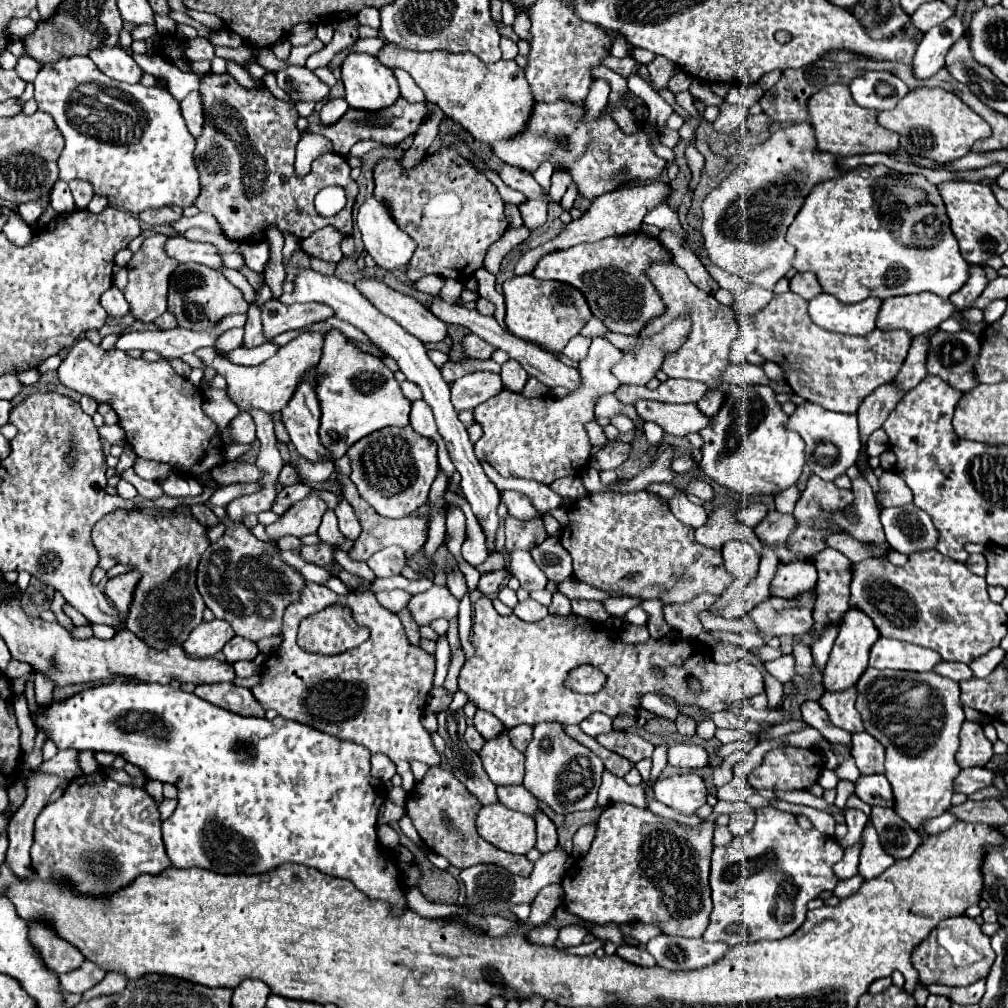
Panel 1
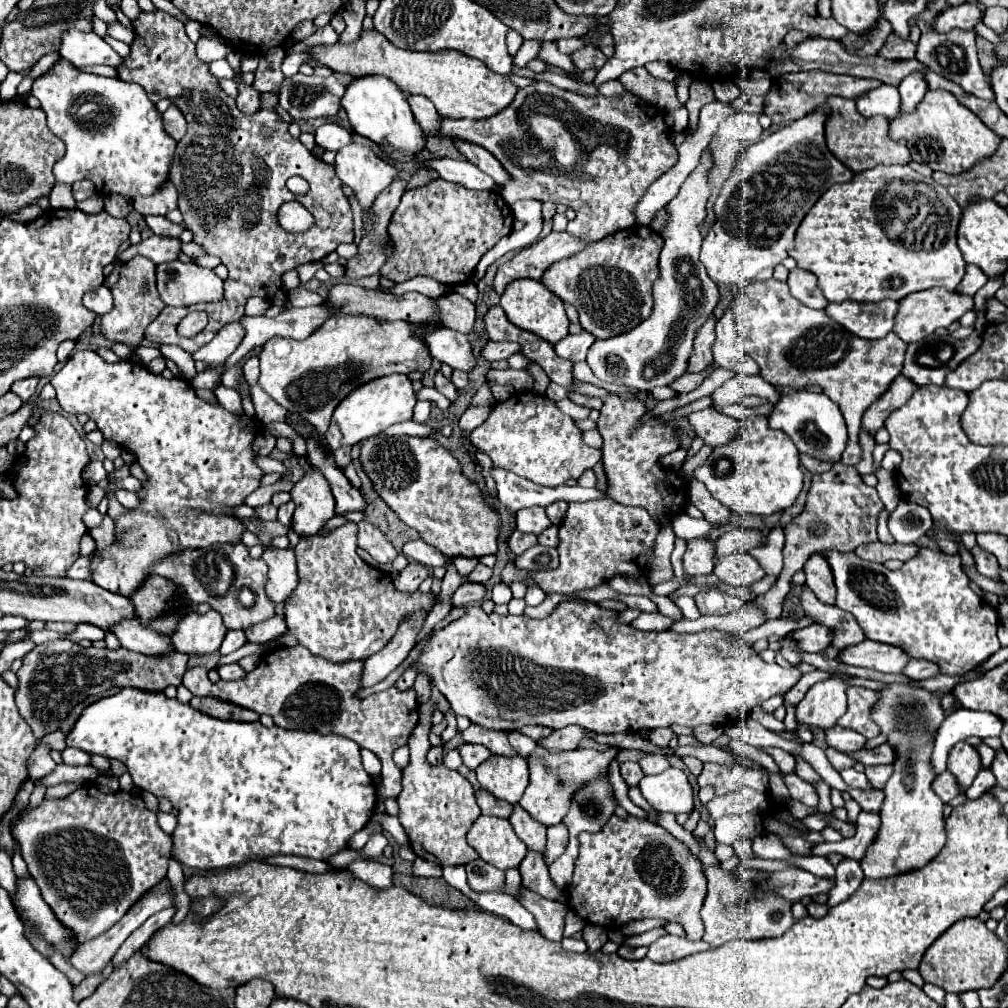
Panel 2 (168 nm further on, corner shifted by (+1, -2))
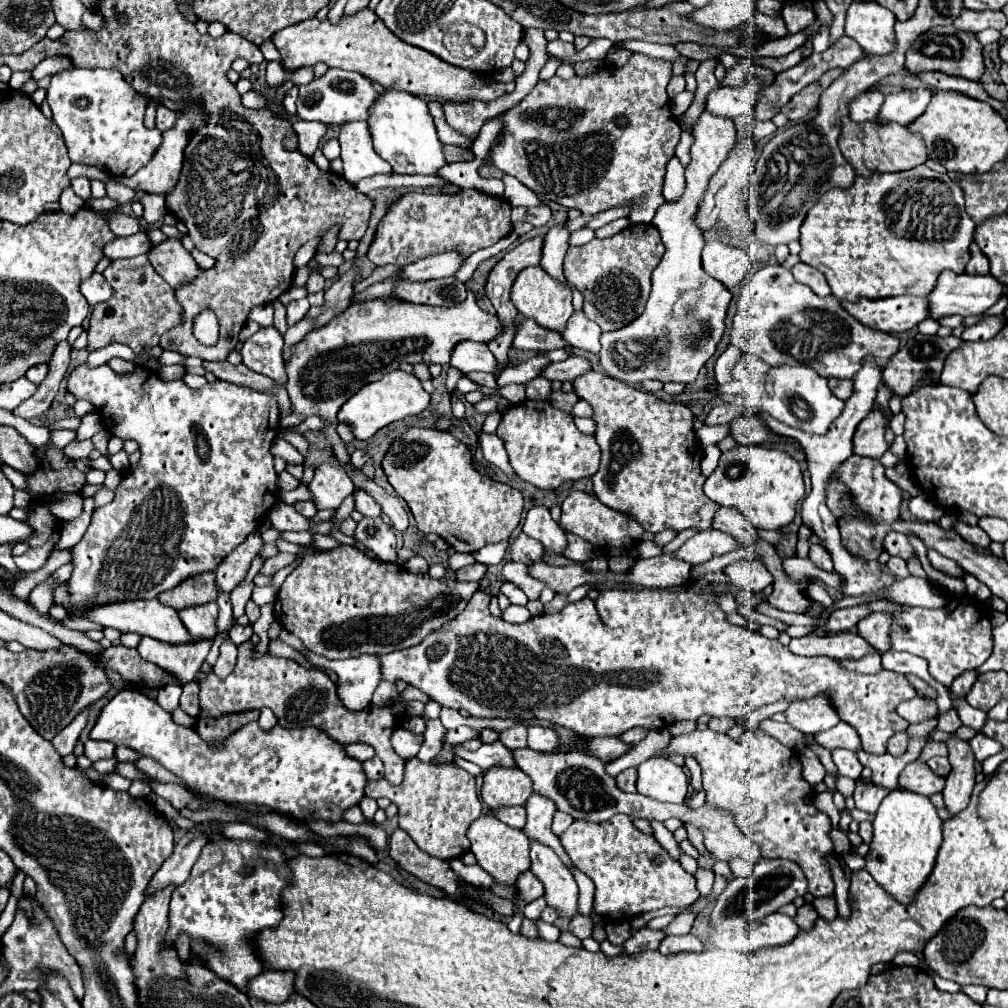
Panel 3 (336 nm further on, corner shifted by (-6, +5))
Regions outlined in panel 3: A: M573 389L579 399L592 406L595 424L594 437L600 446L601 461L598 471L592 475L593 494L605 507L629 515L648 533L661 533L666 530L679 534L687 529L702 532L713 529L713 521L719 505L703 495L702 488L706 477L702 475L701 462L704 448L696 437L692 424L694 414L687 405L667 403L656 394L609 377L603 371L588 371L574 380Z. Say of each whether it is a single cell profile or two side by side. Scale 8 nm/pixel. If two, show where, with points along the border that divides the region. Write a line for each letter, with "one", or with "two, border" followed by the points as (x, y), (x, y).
A: one

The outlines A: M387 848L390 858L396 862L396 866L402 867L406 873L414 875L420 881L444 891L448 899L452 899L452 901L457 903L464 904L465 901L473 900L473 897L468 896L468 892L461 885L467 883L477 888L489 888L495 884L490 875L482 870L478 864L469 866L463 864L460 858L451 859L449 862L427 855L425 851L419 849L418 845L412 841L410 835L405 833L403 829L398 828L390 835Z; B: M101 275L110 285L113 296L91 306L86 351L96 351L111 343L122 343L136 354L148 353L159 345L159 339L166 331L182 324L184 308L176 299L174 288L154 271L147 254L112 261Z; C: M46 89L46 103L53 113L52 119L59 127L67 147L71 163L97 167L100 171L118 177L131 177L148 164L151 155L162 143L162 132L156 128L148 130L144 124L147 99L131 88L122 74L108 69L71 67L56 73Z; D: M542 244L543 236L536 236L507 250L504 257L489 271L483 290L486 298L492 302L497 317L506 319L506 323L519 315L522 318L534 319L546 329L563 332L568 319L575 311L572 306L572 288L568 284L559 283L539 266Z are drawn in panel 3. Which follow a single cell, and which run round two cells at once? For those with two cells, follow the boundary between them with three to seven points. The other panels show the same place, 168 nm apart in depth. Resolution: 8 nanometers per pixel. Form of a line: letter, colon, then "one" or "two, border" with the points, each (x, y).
A: two, border (450, 862), (449, 866), (466, 882)
B: one
C: one
D: two, border (538, 266), (526, 266), (511, 284), (511, 302), (519, 314)

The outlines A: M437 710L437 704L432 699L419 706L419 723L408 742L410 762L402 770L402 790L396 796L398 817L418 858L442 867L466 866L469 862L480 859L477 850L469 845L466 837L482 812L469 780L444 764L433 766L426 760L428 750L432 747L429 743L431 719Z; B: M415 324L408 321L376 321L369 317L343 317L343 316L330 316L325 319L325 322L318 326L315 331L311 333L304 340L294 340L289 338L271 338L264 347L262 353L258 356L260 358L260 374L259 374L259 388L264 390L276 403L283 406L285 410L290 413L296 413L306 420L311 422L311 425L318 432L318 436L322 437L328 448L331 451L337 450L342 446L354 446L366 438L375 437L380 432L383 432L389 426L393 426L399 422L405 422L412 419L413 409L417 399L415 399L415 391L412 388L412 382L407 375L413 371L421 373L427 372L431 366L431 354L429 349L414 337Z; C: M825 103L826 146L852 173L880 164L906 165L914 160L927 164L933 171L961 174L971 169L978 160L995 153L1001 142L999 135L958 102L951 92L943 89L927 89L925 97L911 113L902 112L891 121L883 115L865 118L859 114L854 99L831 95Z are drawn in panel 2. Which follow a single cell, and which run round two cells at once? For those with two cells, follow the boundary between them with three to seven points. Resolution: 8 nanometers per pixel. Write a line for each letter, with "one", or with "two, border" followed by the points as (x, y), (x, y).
A: one
B: two, border (406, 375), (397, 372), (390, 373), (371, 378), (357, 385), (334, 408), (323, 436)
C: two, border (889, 121), (888, 135), (895, 140), (900, 139), (906, 145), (912, 159)

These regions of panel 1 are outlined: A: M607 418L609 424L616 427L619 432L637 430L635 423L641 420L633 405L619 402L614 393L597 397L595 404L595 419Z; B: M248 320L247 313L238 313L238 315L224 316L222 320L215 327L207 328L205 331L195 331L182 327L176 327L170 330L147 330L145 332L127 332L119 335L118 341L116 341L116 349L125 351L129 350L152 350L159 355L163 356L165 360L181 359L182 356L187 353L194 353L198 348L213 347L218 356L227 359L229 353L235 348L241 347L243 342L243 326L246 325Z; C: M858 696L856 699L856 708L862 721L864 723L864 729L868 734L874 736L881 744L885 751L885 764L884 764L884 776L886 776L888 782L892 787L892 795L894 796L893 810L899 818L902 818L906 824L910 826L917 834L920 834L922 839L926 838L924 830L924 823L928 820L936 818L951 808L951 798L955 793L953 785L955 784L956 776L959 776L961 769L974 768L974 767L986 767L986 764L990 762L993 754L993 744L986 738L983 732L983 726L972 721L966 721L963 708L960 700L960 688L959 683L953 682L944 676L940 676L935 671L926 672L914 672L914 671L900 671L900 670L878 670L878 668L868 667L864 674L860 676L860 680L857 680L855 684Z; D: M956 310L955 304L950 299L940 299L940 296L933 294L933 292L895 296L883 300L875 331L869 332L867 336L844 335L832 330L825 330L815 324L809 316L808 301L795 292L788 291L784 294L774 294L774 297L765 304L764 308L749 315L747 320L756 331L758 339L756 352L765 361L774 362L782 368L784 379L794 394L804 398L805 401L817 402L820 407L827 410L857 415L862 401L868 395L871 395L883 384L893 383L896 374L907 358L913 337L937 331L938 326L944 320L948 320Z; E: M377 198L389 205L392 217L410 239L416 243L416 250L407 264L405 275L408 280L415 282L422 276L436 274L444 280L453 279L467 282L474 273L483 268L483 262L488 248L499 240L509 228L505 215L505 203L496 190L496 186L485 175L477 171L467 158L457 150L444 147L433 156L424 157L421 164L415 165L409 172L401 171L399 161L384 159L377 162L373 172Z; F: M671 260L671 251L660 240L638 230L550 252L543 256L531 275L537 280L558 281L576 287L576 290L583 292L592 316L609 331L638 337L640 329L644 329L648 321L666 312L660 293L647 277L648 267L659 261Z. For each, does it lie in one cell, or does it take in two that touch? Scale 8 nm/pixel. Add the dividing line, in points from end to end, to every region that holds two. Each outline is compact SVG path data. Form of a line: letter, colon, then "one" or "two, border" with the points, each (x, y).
A: two, border (609, 419), (614, 414), (625, 414), (634, 423)
B: two, border (242, 327), (233, 327), (224, 331), (212, 345)
C: two, border (965, 720), (959, 729), (959, 744), (954, 755), (955, 761), (961, 768)
D: two, border (877, 329), (903, 329), (912, 337)
E: one
F: one

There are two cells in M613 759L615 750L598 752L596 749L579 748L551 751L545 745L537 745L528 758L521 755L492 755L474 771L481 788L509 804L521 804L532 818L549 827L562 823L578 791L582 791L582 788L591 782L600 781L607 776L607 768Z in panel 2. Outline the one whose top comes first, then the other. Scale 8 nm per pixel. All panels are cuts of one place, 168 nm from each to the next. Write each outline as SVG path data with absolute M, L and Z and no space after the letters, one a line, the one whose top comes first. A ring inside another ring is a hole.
M537 745L527 758L529 785L518 803L544 826L560 824L563 817L569 813L575 794L591 782L600 781L607 776L607 768L613 759L615 750L598 752L596 749L579 748L551 751L545 745Z
M521 755L489 756L474 771L481 788L509 804L518 803L529 785L527 758Z

